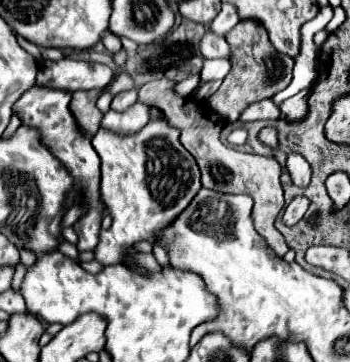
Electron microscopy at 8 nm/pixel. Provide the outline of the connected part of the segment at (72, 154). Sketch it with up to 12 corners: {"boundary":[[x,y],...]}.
{"boundary":[[29,89],[17,117],[69,169],[85,213],[77,249],[101,231],[101,165],[71,109],[71,93]]}

